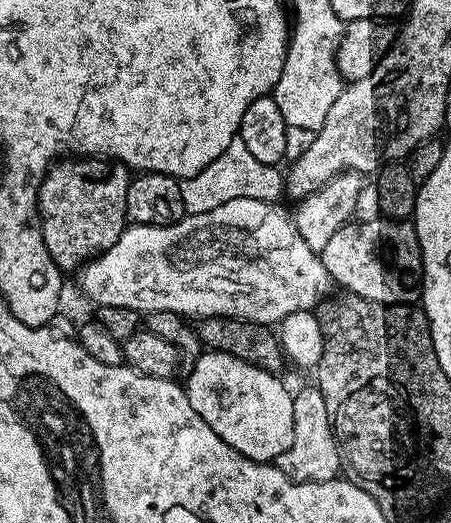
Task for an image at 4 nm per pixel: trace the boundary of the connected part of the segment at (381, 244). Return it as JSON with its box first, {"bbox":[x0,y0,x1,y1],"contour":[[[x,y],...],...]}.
{"bbox":[321,219,423,305],"contour":[[[380,219],[342,225],[333,239],[325,243],[321,256],[325,271],[340,290],[386,305],[406,305],[420,300],[423,256],[410,220]]]}

